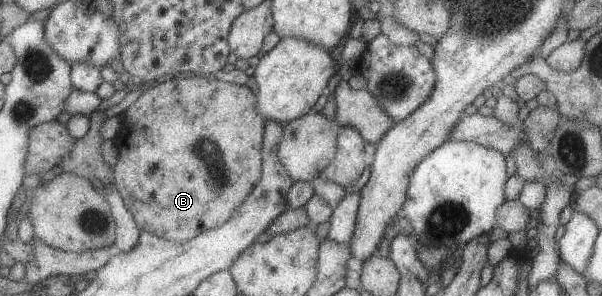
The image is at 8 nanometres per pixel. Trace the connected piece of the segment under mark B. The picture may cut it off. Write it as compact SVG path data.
M197 75L185 79L179 76L173 77L165 82L143 88L141 96L137 97L120 116L122 119L121 133L113 140L118 154L117 163L111 168L114 172L114 187L141 231L147 231L149 234L157 235L157 237L171 242L188 241L204 230L218 227L227 221L231 213L245 200L254 184L259 180L265 121L255 112L254 94L245 84L239 86L216 79L200 78Z

